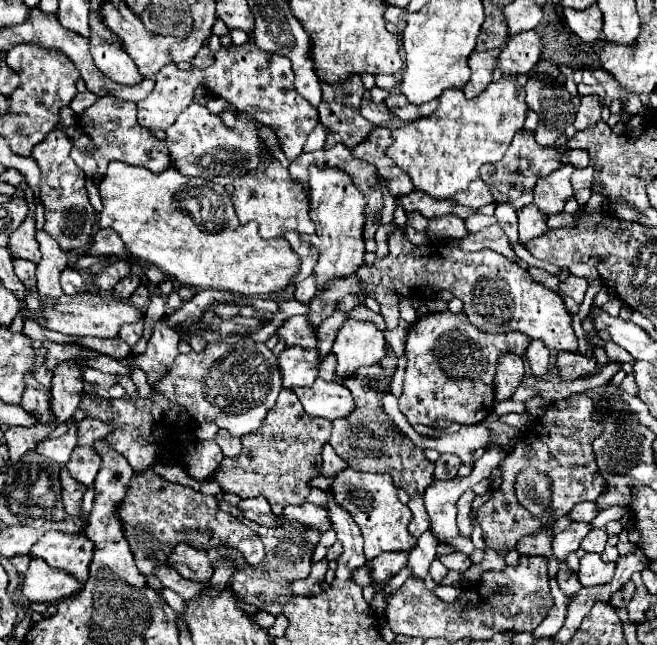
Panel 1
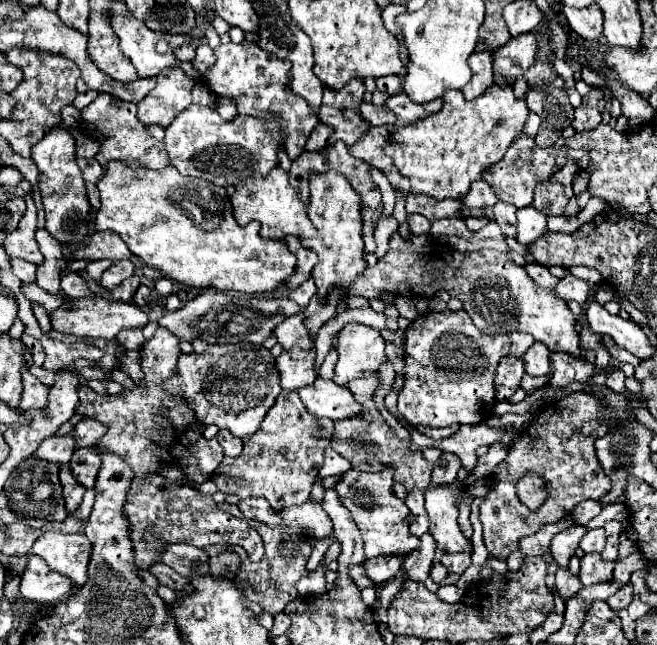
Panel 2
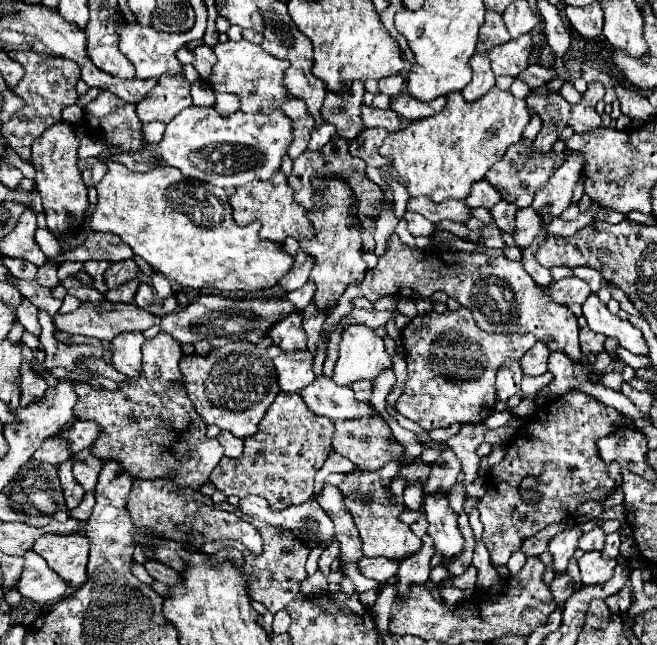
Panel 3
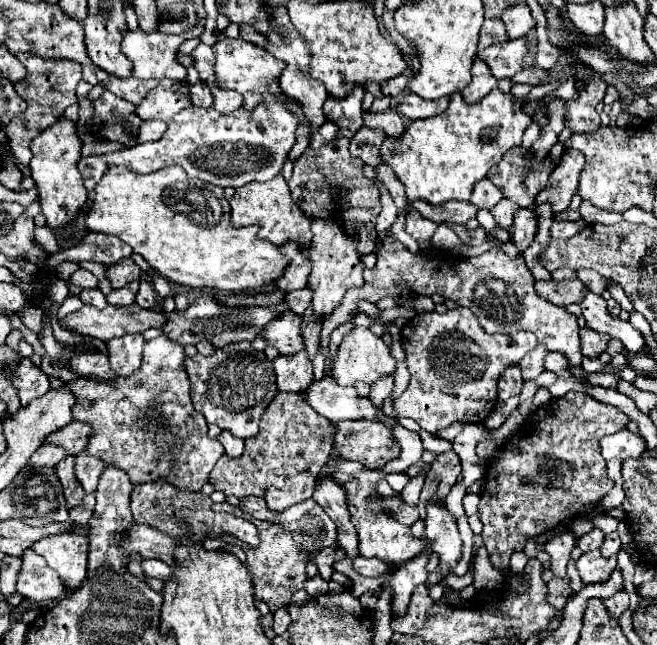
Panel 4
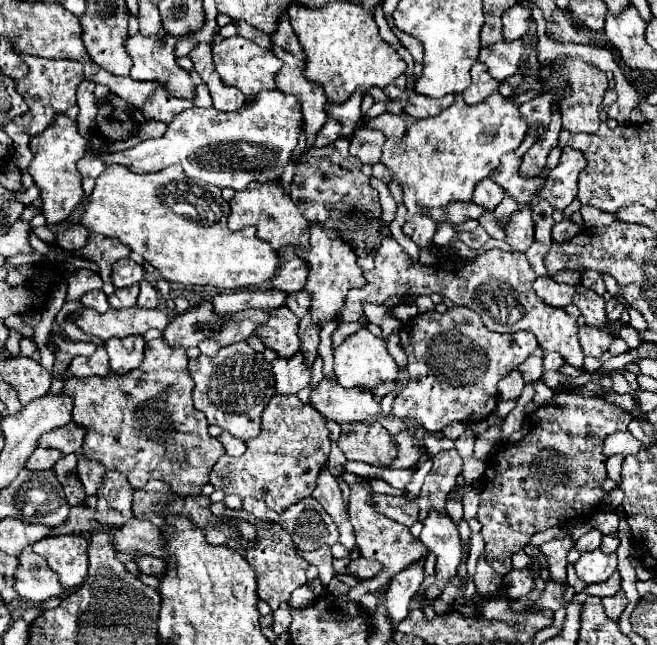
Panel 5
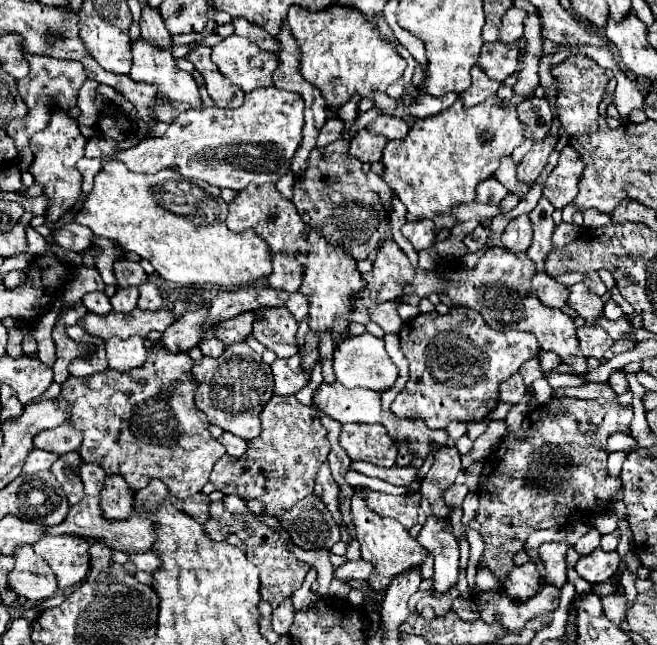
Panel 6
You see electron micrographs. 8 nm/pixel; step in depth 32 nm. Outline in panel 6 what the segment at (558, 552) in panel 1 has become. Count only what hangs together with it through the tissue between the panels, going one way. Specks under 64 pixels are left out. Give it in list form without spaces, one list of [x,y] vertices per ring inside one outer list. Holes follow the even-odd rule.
[[[548,542],[538,548],[538,556],[546,572],[544,582],[554,584],[558,590],[566,582],[566,550],[568,542]]]

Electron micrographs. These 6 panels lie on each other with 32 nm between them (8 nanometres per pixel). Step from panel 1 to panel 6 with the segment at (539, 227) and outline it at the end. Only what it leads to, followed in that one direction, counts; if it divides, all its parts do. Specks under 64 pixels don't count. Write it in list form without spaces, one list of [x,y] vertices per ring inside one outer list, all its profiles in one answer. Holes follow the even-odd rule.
[[[528,214],[512,218],[502,232],[502,244],[508,252],[526,252],[532,242],[532,228]]]

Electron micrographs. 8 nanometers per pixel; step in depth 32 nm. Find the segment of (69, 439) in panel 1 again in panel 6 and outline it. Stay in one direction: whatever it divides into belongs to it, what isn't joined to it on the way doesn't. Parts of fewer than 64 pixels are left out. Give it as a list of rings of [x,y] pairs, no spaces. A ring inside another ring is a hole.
[[[32,450],[24,462],[22,472],[24,474],[36,474],[40,470],[48,470],[50,464],[58,458],[58,454],[54,452],[46,452],[46,450]]]

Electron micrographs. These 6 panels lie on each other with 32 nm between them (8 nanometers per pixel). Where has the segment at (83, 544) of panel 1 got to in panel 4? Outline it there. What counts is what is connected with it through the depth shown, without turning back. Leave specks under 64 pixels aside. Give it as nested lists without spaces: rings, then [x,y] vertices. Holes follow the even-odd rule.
[[[80,532],[54,534],[38,540],[34,552],[46,558],[48,566],[58,572],[66,588],[78,588],[86,580],[88,538]]]

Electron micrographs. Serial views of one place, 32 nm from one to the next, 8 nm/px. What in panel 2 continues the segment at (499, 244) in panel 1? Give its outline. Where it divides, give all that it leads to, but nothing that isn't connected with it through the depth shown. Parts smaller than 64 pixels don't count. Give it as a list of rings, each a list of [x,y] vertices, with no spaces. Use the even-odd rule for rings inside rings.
[[[492,220],[488,222],[482,230],[478,230],[472,238],[448,238],[448,246],[460,252],[474,252],[474,250],[484,250],[484,248],[494,248],[500,252],[508,252],[508,246],[504,242],[504,234],[500,226]]]

